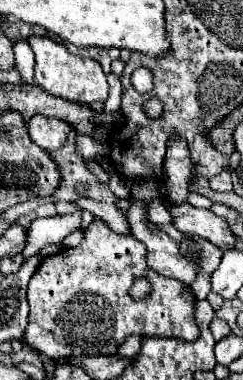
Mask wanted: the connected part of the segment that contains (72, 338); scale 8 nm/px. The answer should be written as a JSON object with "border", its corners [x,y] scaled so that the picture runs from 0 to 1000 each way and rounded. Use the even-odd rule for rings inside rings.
{"border":[[[391,574],[350,600],[350,626],[333,647],[251,653],[235,668],[177,679],[160,711],[136,721],[111,753],[111,795],[119,795],[119,868],[111,905],[144,921],[193,932],[226,947],[317,942],[317,937],[407,937],[407,932],[473,932],[481,916],[514,900],[523,884],[712,884],[745,895],[802,895],[819,884],[819,863],[802,858],[802,779],[778,753],[753,753],[737,737],[671,732],[638,721],[597,689],[597,647],[506,616],[473,616],[424,579]],[[556,732],[605,732],[621,747],[621,768],[597,789],[556,789],[531,763]]]}

